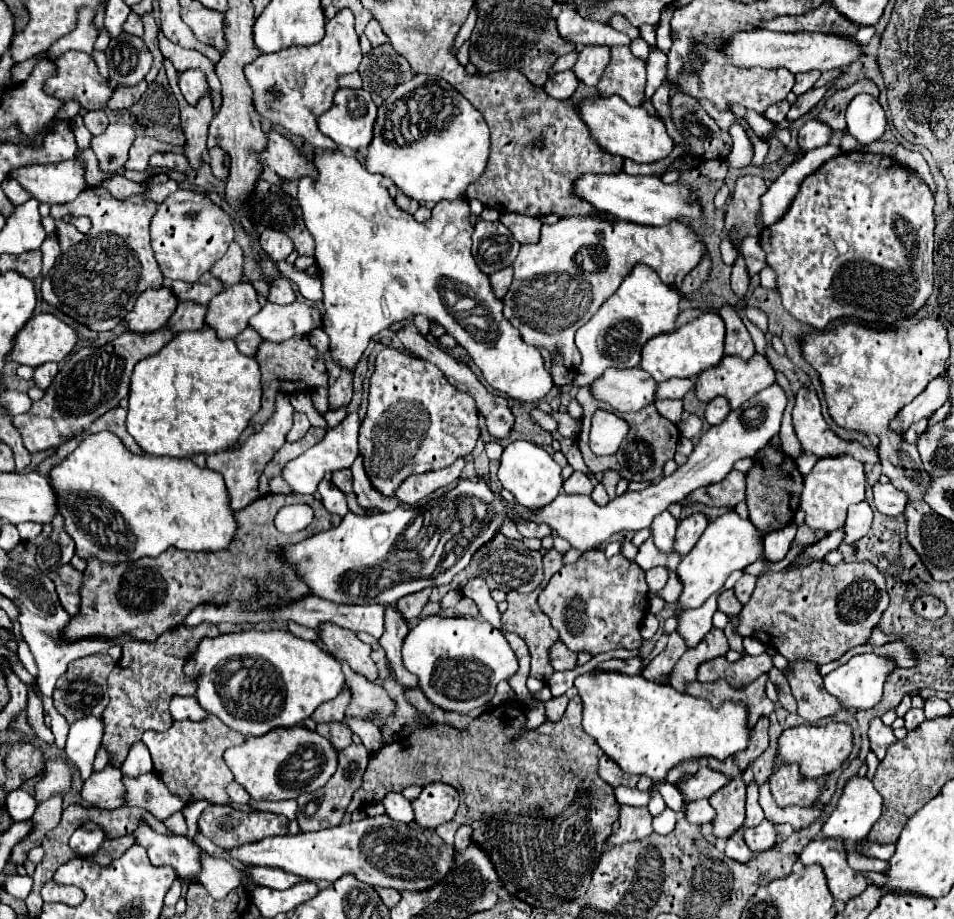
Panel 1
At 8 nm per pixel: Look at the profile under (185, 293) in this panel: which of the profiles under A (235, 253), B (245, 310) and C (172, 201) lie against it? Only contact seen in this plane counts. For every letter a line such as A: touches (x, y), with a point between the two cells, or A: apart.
A: touches (217, 278)
B: touches (214, 296)
C: touches (187, 282)

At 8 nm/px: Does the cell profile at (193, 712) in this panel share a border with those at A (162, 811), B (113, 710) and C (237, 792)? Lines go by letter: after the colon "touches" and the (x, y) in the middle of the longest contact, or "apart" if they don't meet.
A: apart
B: touches (171, 700)
C: apart

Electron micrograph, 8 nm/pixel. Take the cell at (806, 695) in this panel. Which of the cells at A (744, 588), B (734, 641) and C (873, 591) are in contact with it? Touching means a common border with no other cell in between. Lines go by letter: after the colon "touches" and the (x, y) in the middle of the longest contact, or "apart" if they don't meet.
A: apart
B: apart
C: touches (806, 659)

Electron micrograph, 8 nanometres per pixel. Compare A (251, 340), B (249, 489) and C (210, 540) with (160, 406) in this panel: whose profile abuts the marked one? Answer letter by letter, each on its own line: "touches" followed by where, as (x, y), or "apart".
A: touches (240, 351)
B: touches (219, 451)
C: touches (167, 455)

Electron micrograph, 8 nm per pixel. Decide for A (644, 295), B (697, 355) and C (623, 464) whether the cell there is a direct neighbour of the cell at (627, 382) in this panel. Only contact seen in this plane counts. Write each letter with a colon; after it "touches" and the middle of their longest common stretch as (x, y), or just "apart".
A: touches (614, 368)
B: touches (649, 373)
C: touches (640, 409)

